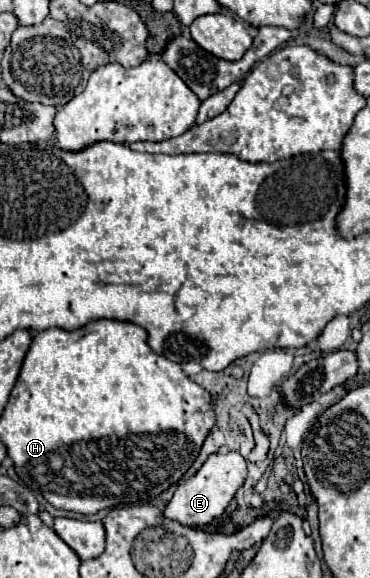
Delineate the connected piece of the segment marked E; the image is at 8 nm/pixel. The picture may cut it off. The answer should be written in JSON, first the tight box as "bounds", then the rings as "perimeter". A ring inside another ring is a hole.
{"bounds":[163,450,247,526],"perimeter":[[[229,450],[225,454],[219,454],[219,452],[211,454],[195,476],[179,484],[179,488],[175,490],[175,496],[171,498],[163,514],[185,526],[211,524],[215,518],[219,518],[227,510],[229,502],[233,500],[235,492],[243,486],[245,478],[247,478],[247,462],[239,452]]]}

